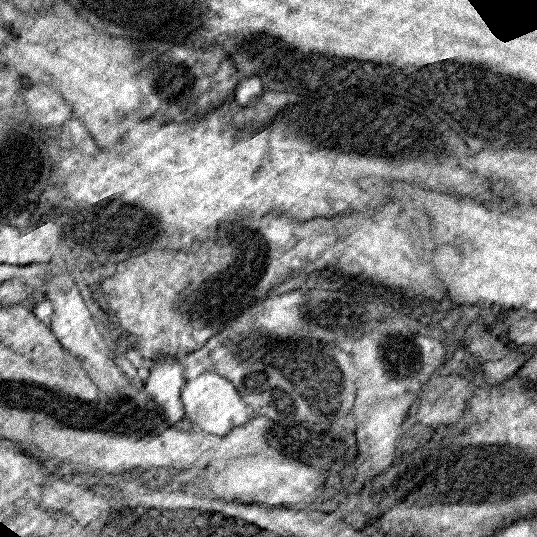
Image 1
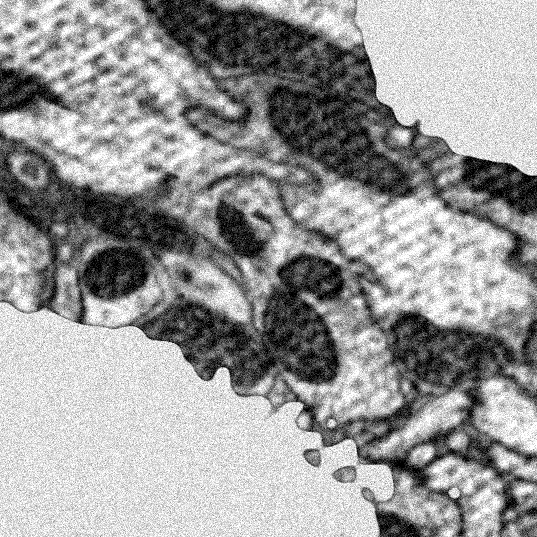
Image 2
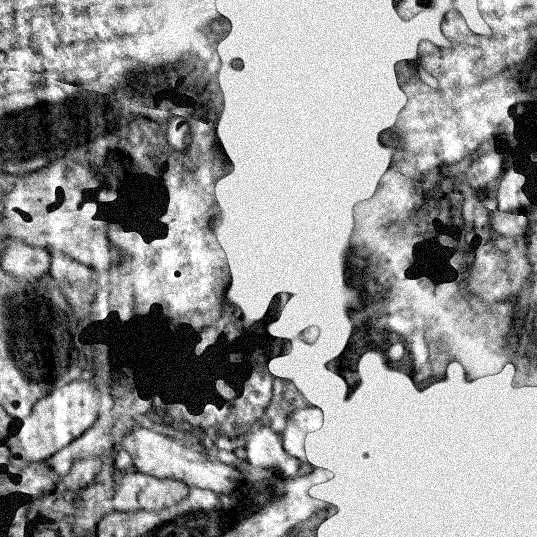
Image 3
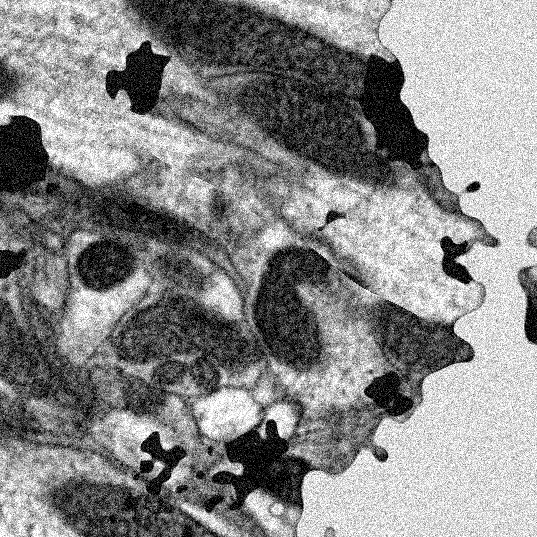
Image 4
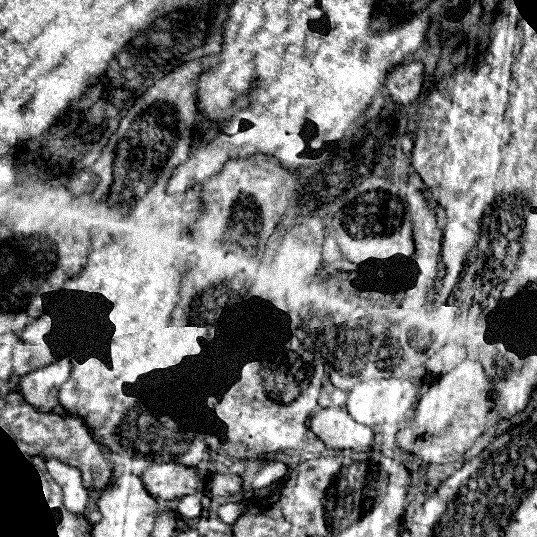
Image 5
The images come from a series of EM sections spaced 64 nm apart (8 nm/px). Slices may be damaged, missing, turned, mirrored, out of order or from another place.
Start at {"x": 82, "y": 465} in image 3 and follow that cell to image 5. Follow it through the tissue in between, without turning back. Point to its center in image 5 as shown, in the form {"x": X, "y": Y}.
{"x": 190, "y": 506}

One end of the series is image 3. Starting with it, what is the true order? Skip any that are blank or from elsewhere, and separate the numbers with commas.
3, 1, 4, 2, 5

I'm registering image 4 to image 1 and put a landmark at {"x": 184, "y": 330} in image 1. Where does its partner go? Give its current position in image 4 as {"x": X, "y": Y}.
{"x": 293, "y": 372}

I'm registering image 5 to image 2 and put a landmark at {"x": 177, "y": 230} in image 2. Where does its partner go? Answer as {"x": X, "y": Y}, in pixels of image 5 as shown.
{"x": 299, "y": 201}

